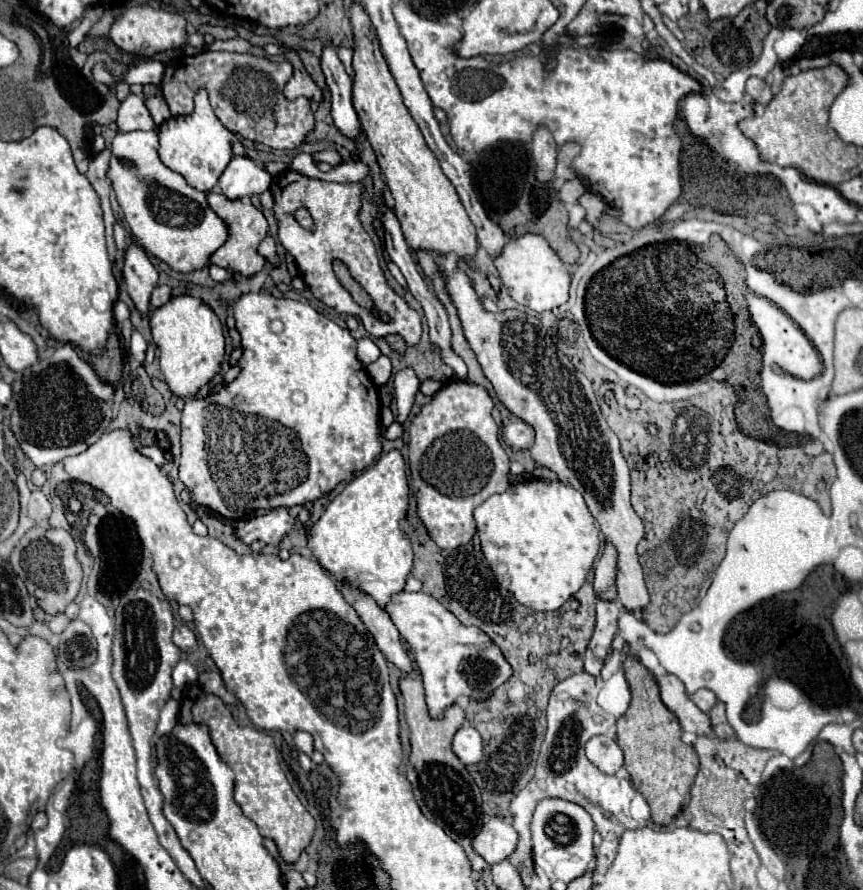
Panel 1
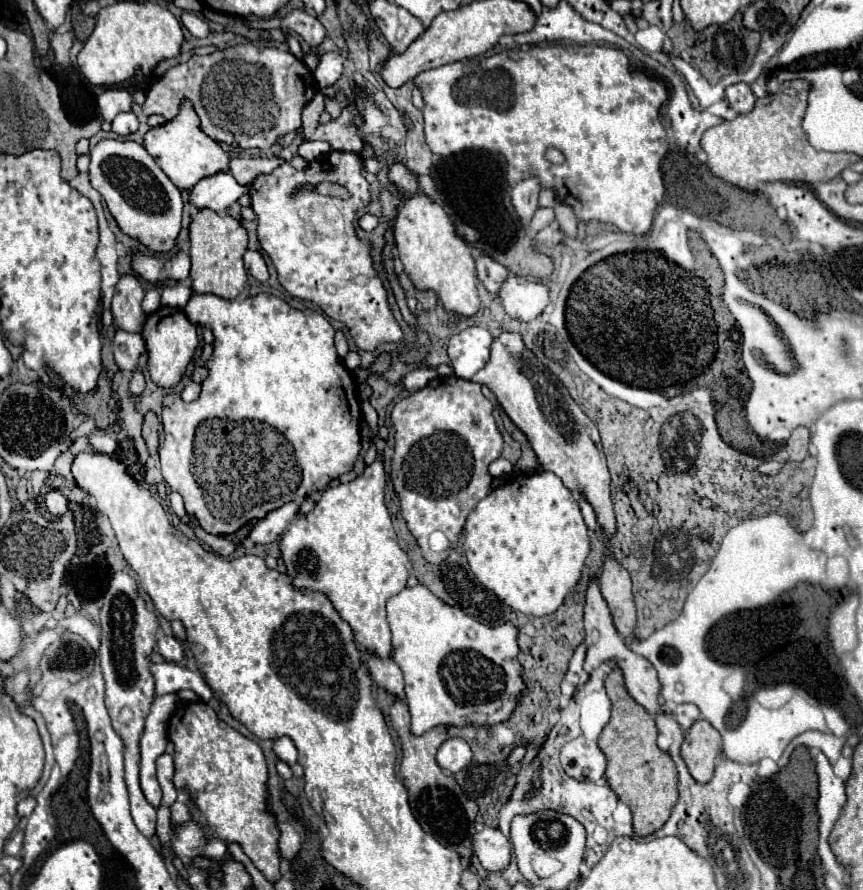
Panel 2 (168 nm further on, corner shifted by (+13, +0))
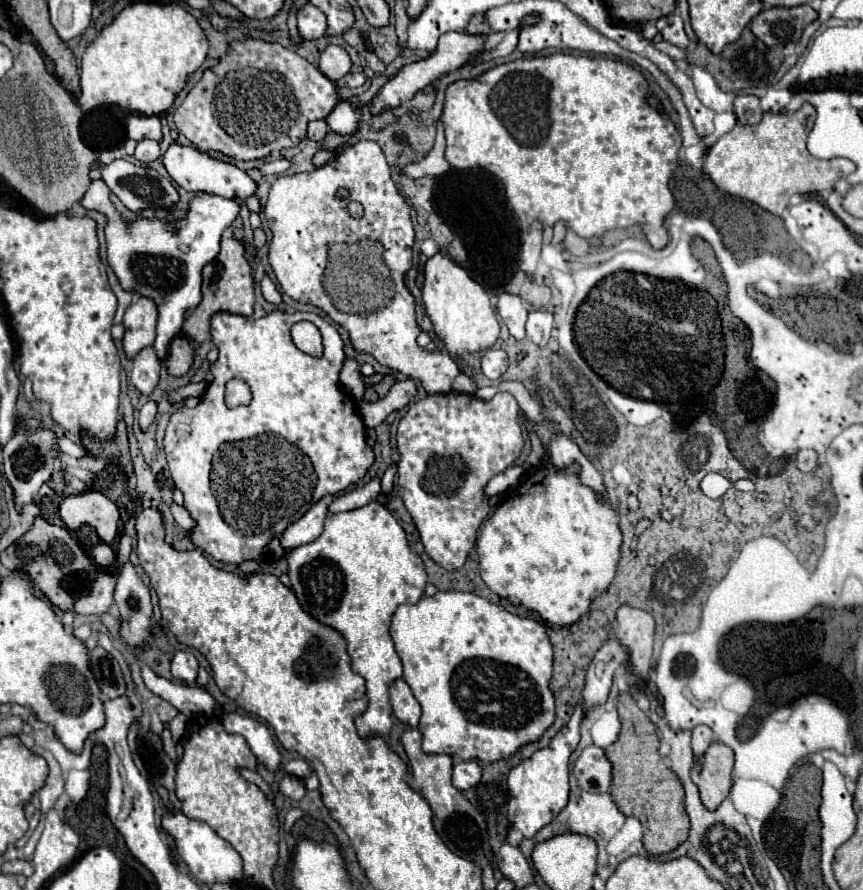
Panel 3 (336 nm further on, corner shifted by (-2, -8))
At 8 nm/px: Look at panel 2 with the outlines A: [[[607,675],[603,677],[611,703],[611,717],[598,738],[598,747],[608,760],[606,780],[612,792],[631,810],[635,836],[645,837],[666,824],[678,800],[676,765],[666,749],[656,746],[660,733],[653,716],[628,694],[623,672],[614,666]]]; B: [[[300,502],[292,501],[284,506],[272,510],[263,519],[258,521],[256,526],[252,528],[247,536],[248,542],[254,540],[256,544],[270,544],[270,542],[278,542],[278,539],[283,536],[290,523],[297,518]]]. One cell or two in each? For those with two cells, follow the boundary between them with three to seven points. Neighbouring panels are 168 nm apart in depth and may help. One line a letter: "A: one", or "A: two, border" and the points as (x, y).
A: one
B: one

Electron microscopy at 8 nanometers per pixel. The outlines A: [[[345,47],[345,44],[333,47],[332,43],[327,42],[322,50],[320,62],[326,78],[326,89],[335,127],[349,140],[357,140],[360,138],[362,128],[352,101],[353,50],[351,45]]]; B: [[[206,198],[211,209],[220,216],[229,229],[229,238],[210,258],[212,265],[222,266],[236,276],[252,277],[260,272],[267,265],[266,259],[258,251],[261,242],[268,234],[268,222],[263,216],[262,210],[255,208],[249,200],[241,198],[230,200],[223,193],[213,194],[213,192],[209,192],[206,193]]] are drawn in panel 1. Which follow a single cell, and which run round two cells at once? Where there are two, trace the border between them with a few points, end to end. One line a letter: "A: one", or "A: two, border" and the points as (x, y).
A: two, border (336, 47), (336, 55), (345, 71), (351, 77)
B: one

